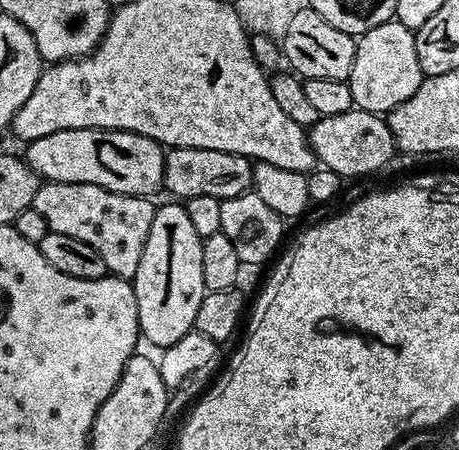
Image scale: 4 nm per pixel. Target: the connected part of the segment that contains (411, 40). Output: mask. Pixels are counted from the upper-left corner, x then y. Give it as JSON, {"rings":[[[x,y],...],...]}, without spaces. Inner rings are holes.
{"rings":[[[393,18],[382,22],[382,26],[374,26],[374,30],[359,37],[355,43],[353,68],[347,78],[355,107],[367,112],[387,114],[394,110],[394,106],[406,102],[414,90],[418,90],[425,75],[418,66],[416,33],[413,29],[402,26],[402,22]]]}

